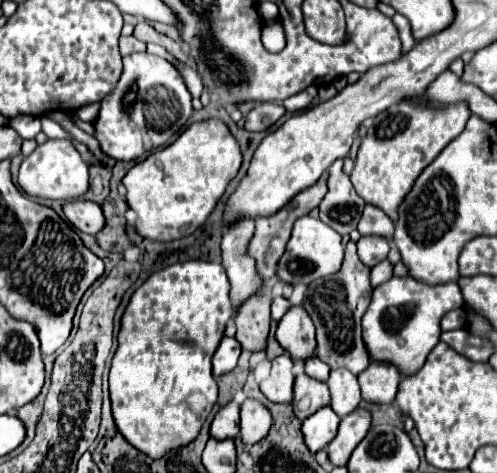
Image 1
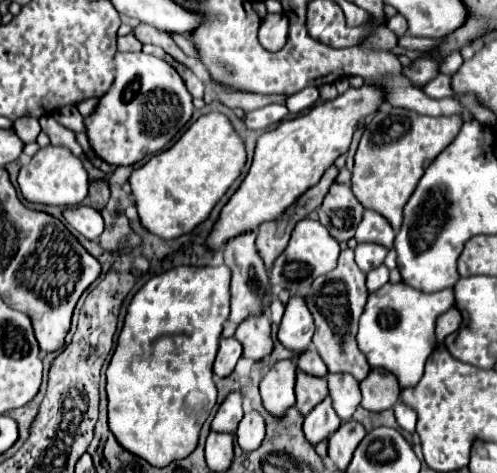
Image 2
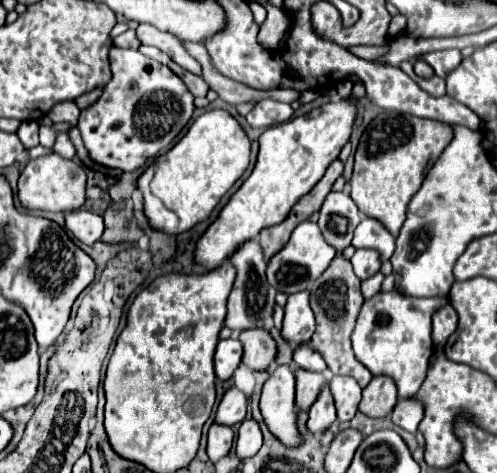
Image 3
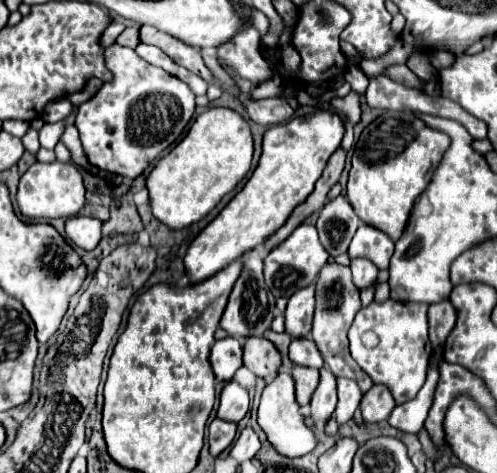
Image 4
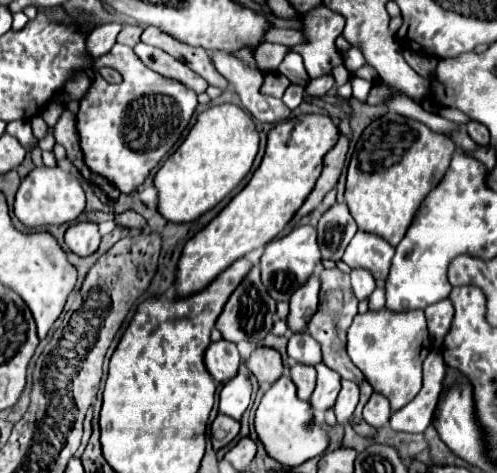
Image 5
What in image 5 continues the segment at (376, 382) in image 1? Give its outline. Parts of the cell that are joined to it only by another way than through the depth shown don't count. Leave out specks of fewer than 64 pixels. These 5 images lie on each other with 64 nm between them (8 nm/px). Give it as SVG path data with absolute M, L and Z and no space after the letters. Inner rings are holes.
M372 394L368 404L364 406L364 420L374 428L382 428L388 424L388 418L390 418L388 400L384 400L380 394Z

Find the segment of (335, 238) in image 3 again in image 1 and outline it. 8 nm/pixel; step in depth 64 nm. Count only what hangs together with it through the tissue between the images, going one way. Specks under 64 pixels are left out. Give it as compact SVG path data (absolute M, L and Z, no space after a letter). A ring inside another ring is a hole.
M343 159L336 160L332 164L328 194L324 196L318 208L320 208L320 220L330 228L334 228L342 238L346 238L356 228L366 204L352 188L350 178L343 172L343 164Z

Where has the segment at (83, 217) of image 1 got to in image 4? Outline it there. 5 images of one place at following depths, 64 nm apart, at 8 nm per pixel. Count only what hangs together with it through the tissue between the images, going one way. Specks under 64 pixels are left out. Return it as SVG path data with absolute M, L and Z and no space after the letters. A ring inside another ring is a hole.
M74 216L66 220L66 236L70 238L70 242L86 252L94 250L102 238L100 234L100 226L102 222L90 216Z

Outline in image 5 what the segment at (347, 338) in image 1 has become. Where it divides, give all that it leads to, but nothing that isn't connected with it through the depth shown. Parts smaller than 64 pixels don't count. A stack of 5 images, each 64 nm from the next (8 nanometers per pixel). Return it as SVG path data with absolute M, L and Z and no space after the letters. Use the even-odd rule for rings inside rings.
M332 268L332 270L322 270L320 280L322 280L320 304L318 304L318 310L314 312L314 316L308 320L308 332L322 346L322 362L328 364L332 370L336 370L344 380L352 380L352 382L358 384L358 388L360 388L360 402L358 402L358 406L356 406L356 410L352 414L352 422L350 424L352 424L356 434L360 434L364 438L374 438L376 430L370 424L366 424L364 418L362 418L362 408L364 408L364 404L368 402L368 398L372 394L372 386L364 380L362 372L352 364L352 360L346 354L346 330L352 324L354 316L358 314L358 300L356 300L356 296L352 296L350 276L340 272L338 268Z

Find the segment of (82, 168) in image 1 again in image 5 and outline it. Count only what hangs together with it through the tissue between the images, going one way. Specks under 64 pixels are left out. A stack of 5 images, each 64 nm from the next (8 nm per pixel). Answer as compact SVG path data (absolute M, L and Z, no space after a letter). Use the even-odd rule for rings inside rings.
M54 166L34 168L20 184L16 198L14 198L14 214L26 228L40 228L40 226L62 226L74 222L86 206L84 190L76 180L70 178L70 172Z

